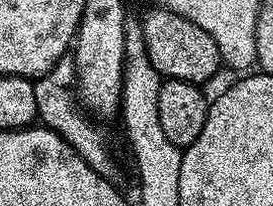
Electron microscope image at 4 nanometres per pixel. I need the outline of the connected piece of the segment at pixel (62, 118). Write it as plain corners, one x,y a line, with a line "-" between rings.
73,58
58,61
52,71
34,81
36,109
39,122
47,129
58,133
101,177
115,178
116,163
105,131
82,109
77,100
77,73

